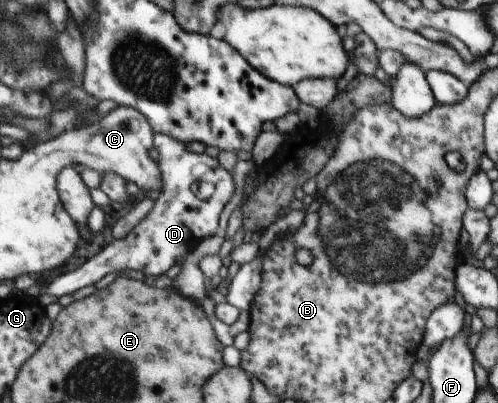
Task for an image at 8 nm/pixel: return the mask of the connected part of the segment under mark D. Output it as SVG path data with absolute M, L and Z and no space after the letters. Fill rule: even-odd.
M153 133L153 145L158 148L159 153L156 162L161 172L161 190L157 199L153 202L152 208L136 224L134 230L128 232L122 238L112 239L104 248L91 258L88 258L82 265L70 268L68 272L54 277L47 285L45 291L40 288L40 294L45 293L50 296L71 294L83 286L92 286L102 276L106 276L108 272L137 271L138 273L141 272L144 277L148 274L150 276L162 276L170 266L182 262L183 258L200 239L212 236L218 230L218 214L220 214L224 204L230 200L234 192L234 179L231 173L222 169L216 158L209 157L204 153L191 153L184 143L174 140L165 134ZM190 184L213 184L210 198L198 200L194 196L194 192L190 190Z

